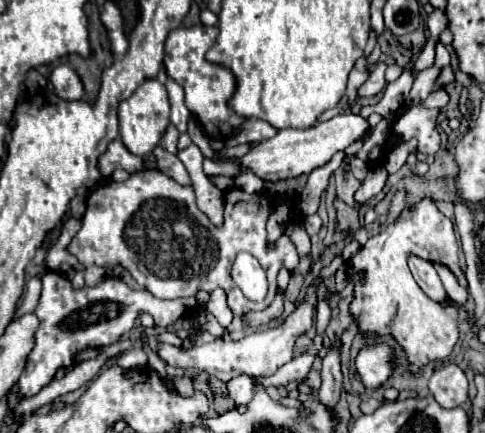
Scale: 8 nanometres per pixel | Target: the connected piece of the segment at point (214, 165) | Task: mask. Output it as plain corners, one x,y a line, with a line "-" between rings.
340,114
340,116
334,116
332,120
320,122
316,126
304,128
304,130
280,130
274,138
252,144
252,148
242,158
234,158
234,160
204,158
204,174
236,178
242,168
250,168
264,182
296,178
300,174
310,174
318,166
324,166
338,150
344,150
354,140
362,138
366,130
368,130
368,122
364,118
360,118
358,114

